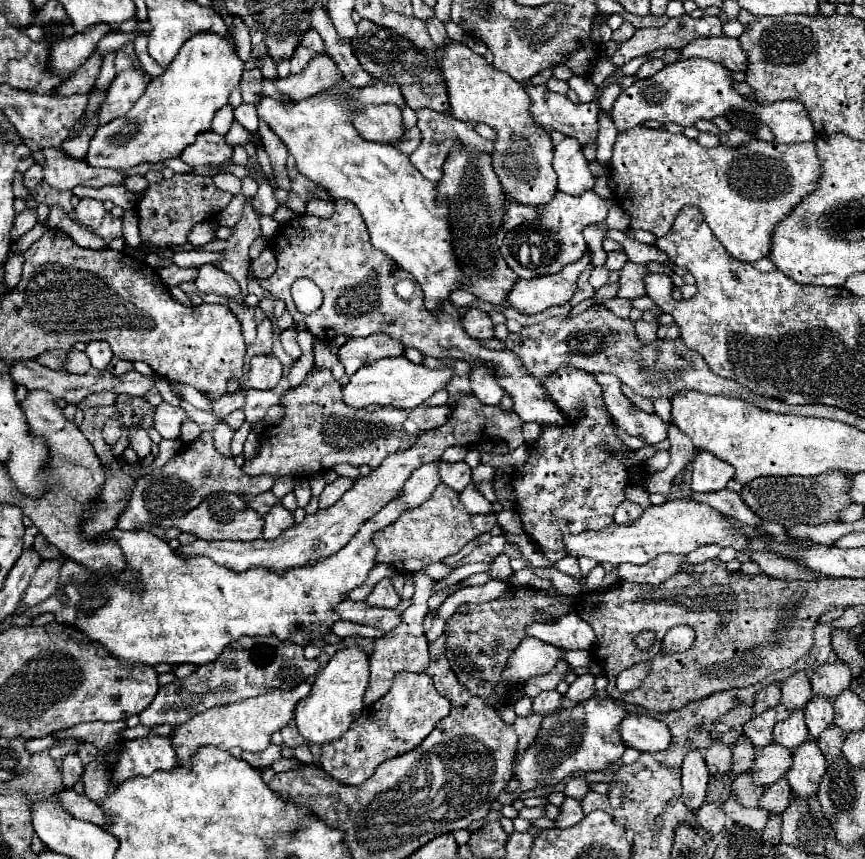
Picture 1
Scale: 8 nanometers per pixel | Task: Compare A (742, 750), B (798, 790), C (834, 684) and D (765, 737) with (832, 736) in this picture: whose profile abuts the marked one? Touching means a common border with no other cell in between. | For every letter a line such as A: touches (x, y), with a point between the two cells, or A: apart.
A: apart
B: touches (821, 751)
C: apart
D: apart

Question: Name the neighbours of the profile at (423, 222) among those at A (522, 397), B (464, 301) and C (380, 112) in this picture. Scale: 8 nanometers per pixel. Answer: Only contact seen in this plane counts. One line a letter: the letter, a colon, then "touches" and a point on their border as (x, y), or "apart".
A: touches (370, 237)
B: touches (453, 292)
C: touches (358, 114)

